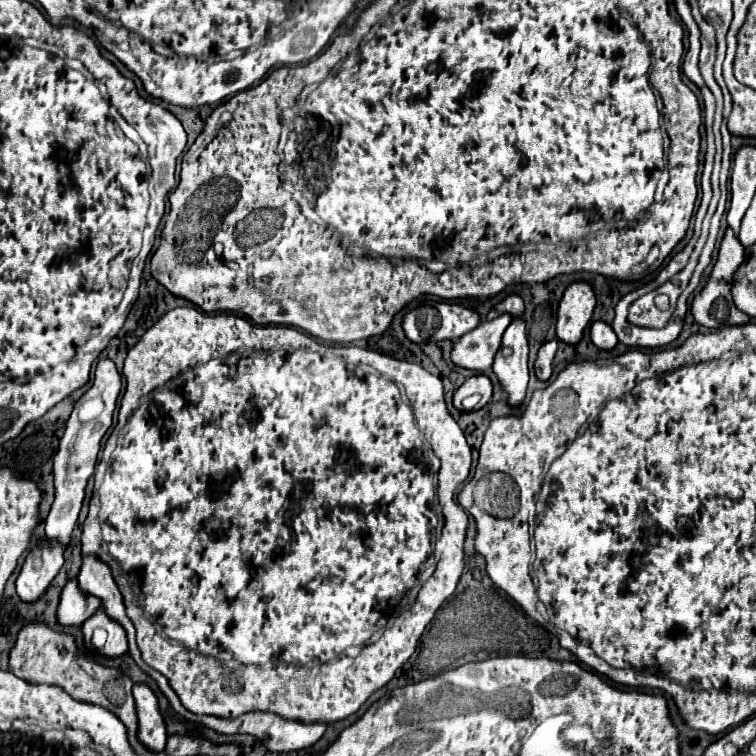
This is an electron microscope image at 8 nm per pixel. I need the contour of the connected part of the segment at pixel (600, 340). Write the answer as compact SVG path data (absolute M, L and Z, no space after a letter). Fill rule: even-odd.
M595 322L591 326L591 342L599 348L599 350L613 350L617 344L617 336L611 330L609 324L605 322Z

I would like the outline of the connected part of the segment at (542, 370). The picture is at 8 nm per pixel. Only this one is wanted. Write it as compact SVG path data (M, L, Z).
M551 340L551 342L545 342L539 350L539 356L535 360L535 376L543 382L547 382L553 374L553 358L555 358L555 352L557 352L557 340Z

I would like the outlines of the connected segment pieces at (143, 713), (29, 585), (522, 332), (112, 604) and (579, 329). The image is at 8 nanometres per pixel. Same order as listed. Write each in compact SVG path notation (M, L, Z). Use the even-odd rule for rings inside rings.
M137 684L133 686L133 698L139 720L139 734L137 734L139 742L153 752L161 752L167 742L167 732L165 732L165 722L159 714L155 694L151 692L149 686Z
M43 538L41 544L27 554L27 560L17 578L17 596L21 602L37 602L47 592L61 566L63 554L59 554L59 550L47 550L47 538Z
M513 318L503 334L501 348L493 362L493 372L497 374L503 390L509 396L511 406L521 406L527 394L529 370L527 370L527 330L525 322Z
M83 556L83 566L81 572L77 576L77 586L83 594L91 594L97 596L101 600L101 608L105 610L105 614L123 626L123 630L127 632L127 640L129 640L129 654L133 658L133 662L137 664L141 654L135 642L135 628L131 624L131 620L125 616L123 610L123 598L121 592L111 576L111 570L107 564L97 562L97 558L91 556Z
M573 282L557 310L557 340L565 344L579 344L583 330L589 324L595 308L595 294L587 282Z

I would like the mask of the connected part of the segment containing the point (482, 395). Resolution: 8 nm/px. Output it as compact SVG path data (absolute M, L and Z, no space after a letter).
M475 374L459 386L453 396L453 404L459 410L478 410L491 401L492 394L491 380L485 374Z

